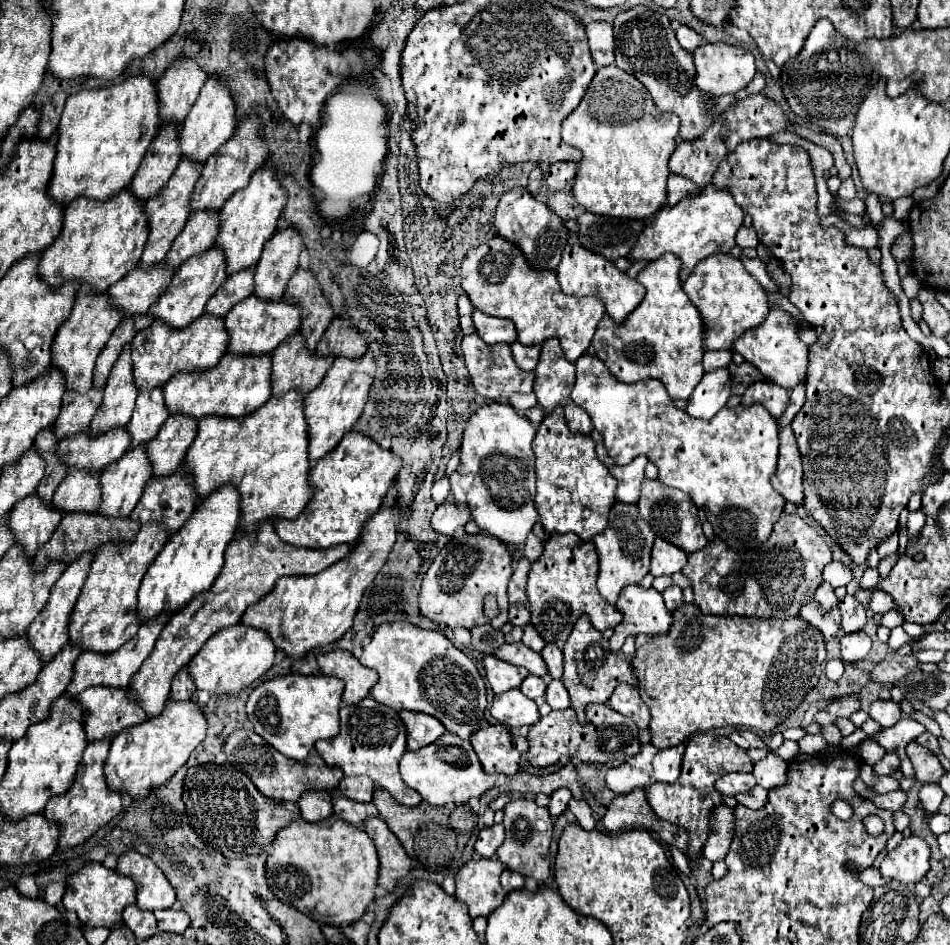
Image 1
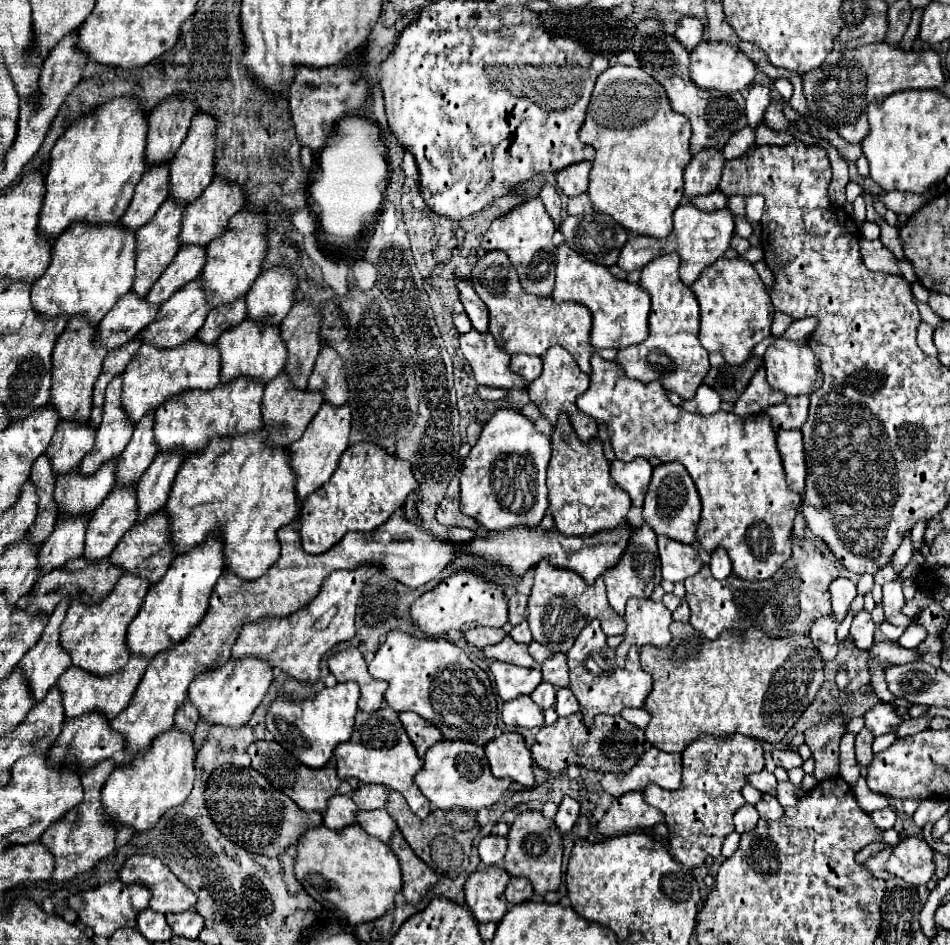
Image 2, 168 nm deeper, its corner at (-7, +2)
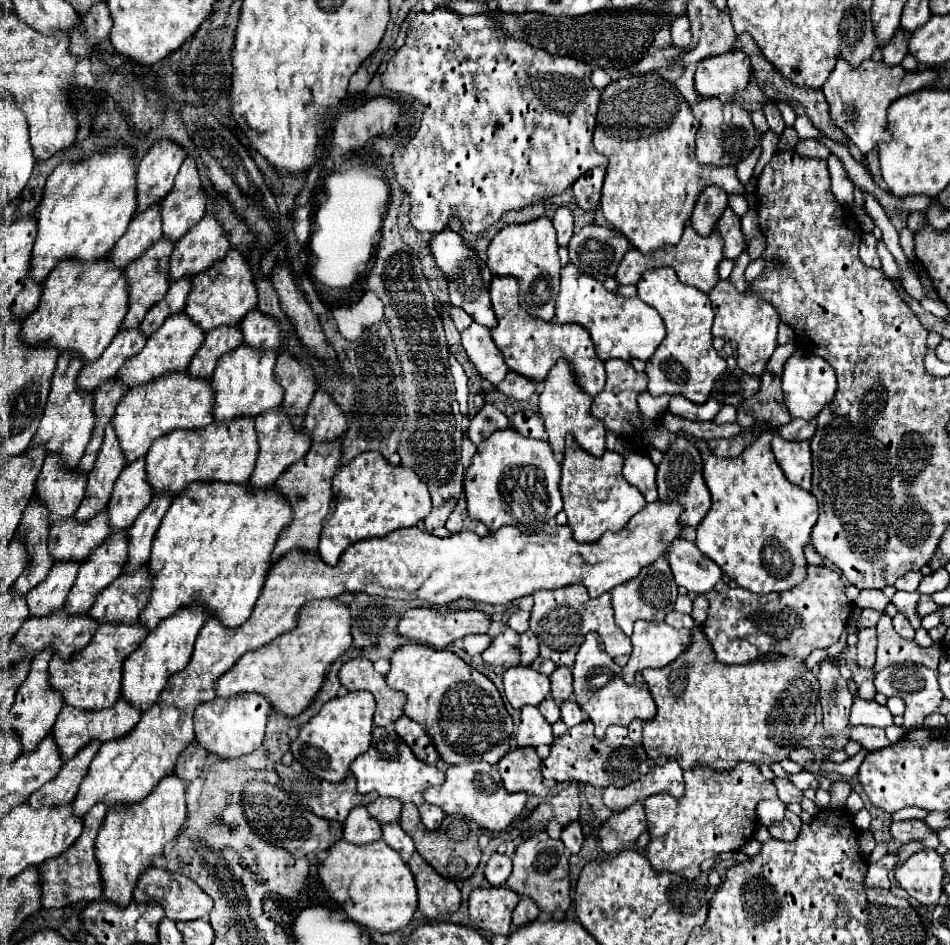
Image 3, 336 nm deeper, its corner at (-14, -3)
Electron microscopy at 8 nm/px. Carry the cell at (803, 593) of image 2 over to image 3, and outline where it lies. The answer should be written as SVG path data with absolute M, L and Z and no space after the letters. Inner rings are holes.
M809 565L807 581L783 593L755 595L719 581L711 593L705 593L711 607L709 617L703 623L703 633L713 645L717 659L727 665L755 661L767 651L807 659L813 649L837 643L847 625L853 603L845 597L843 585L845 583L837 571L815 565Z

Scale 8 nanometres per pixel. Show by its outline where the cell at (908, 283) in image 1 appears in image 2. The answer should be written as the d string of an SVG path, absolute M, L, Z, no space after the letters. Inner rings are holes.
M860 240L862 260L870 270L882 270L888 274L900 275L900 264L894 254L880 240Z

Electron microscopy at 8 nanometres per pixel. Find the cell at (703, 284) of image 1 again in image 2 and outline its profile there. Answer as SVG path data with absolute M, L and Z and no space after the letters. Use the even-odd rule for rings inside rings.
M720 258L702 270L700 278L690 286L700 304L700 342L708 352L718 352L730 366L740 366L752 354L752 348L770 336L770 324L774 316L774 306L770 294L760 280L756 268L744 258Z

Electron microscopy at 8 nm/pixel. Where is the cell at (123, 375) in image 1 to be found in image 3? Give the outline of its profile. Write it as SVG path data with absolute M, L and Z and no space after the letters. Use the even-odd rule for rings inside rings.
M109 423L95 465L87 473L85 497L75 513L75 519L79 523L93 519L97 513L101 513L101 509L107 507L113 485L121 471L123 471L123 453L119 453L119 441L115 441L115 431L111 429Z

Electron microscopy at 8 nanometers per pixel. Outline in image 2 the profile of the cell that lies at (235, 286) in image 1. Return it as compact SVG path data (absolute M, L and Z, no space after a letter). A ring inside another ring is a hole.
M242 296L242 298L238 298L230 304L222 304L220 308L210 310L204 326L198 332L198 338L206 344L212 344L212 342L218 340L218 336L224 330L240 324L244 318L246 318L246 300Z

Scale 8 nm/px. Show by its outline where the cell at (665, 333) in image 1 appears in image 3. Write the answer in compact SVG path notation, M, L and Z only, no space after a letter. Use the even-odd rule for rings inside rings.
M651 269L643 273L641 281L637 283L639 299L645 301L649 307L653 307L665 327L667 335L653 353L653 357L647 361L647 377L649 377L649 393L651 395L683 395L693 403L705 403L709 399L713 381L727 369L727 363L715 347L711 345L711 323L713 323L713 307L705 293L699 293L699 289L683 285L673 269Z

